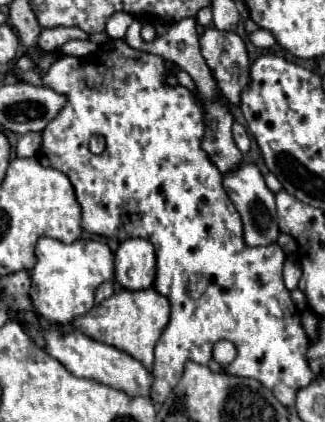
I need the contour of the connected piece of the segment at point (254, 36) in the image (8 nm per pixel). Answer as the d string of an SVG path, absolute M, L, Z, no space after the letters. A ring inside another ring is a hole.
M259 29L259 31L251 33L251 43L253 43L255 47L259 47L259 49L267 49L267 47L275 45L275 37L273 37L269 31Z

